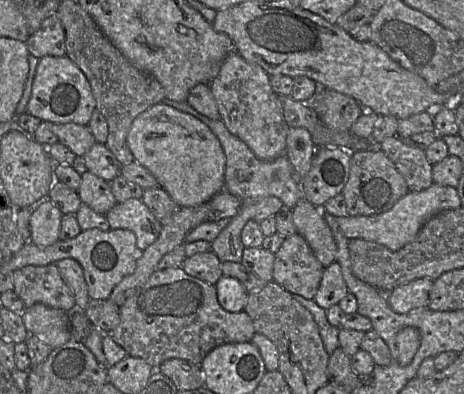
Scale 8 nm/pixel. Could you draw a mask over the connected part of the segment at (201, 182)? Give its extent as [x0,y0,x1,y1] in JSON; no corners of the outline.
[127,103,226,207]

